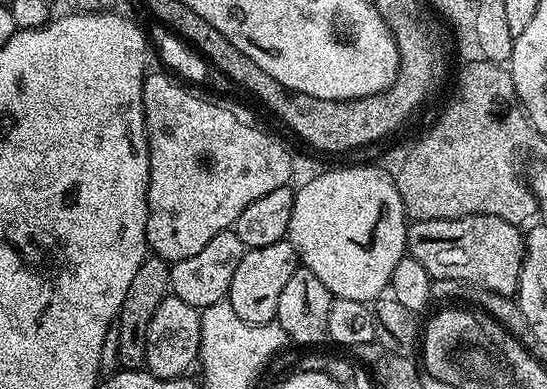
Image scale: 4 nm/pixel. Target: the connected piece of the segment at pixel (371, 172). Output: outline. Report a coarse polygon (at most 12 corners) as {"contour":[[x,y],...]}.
{"contour":[[321,172],[288,239],[334,297],[373,302],[407,255],[396,179]]}

